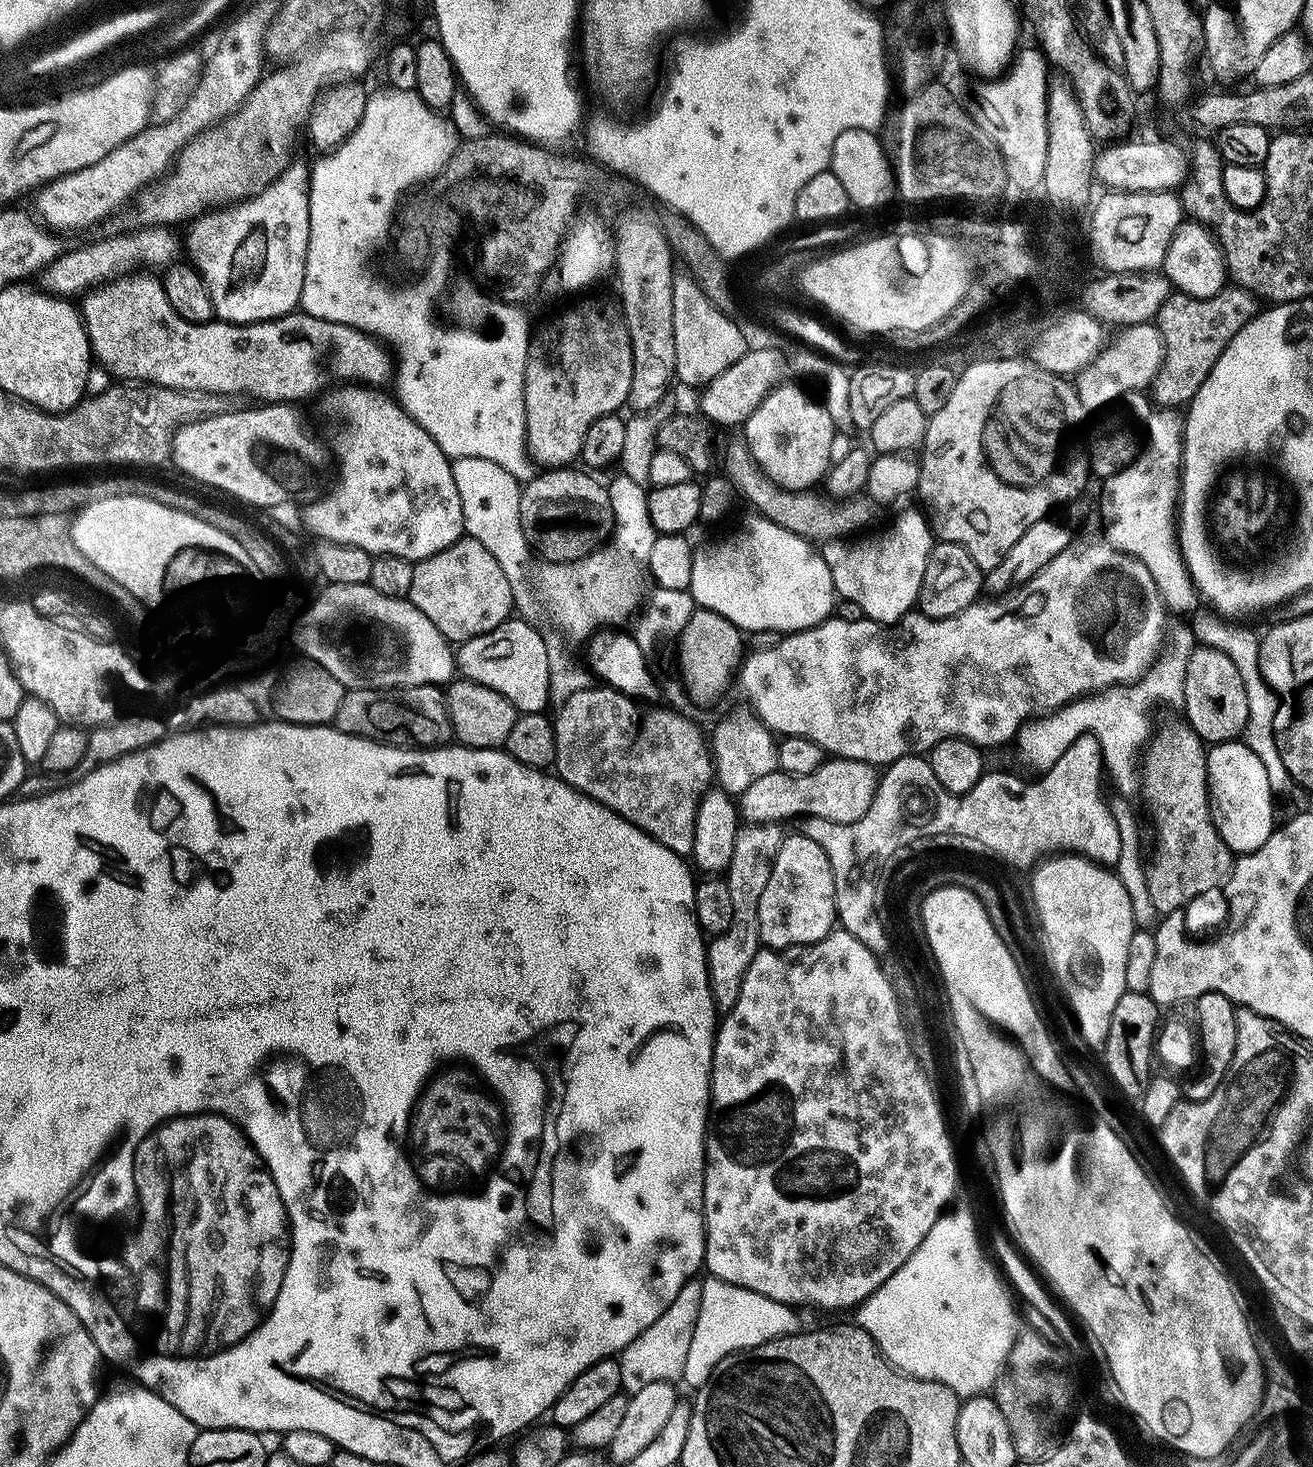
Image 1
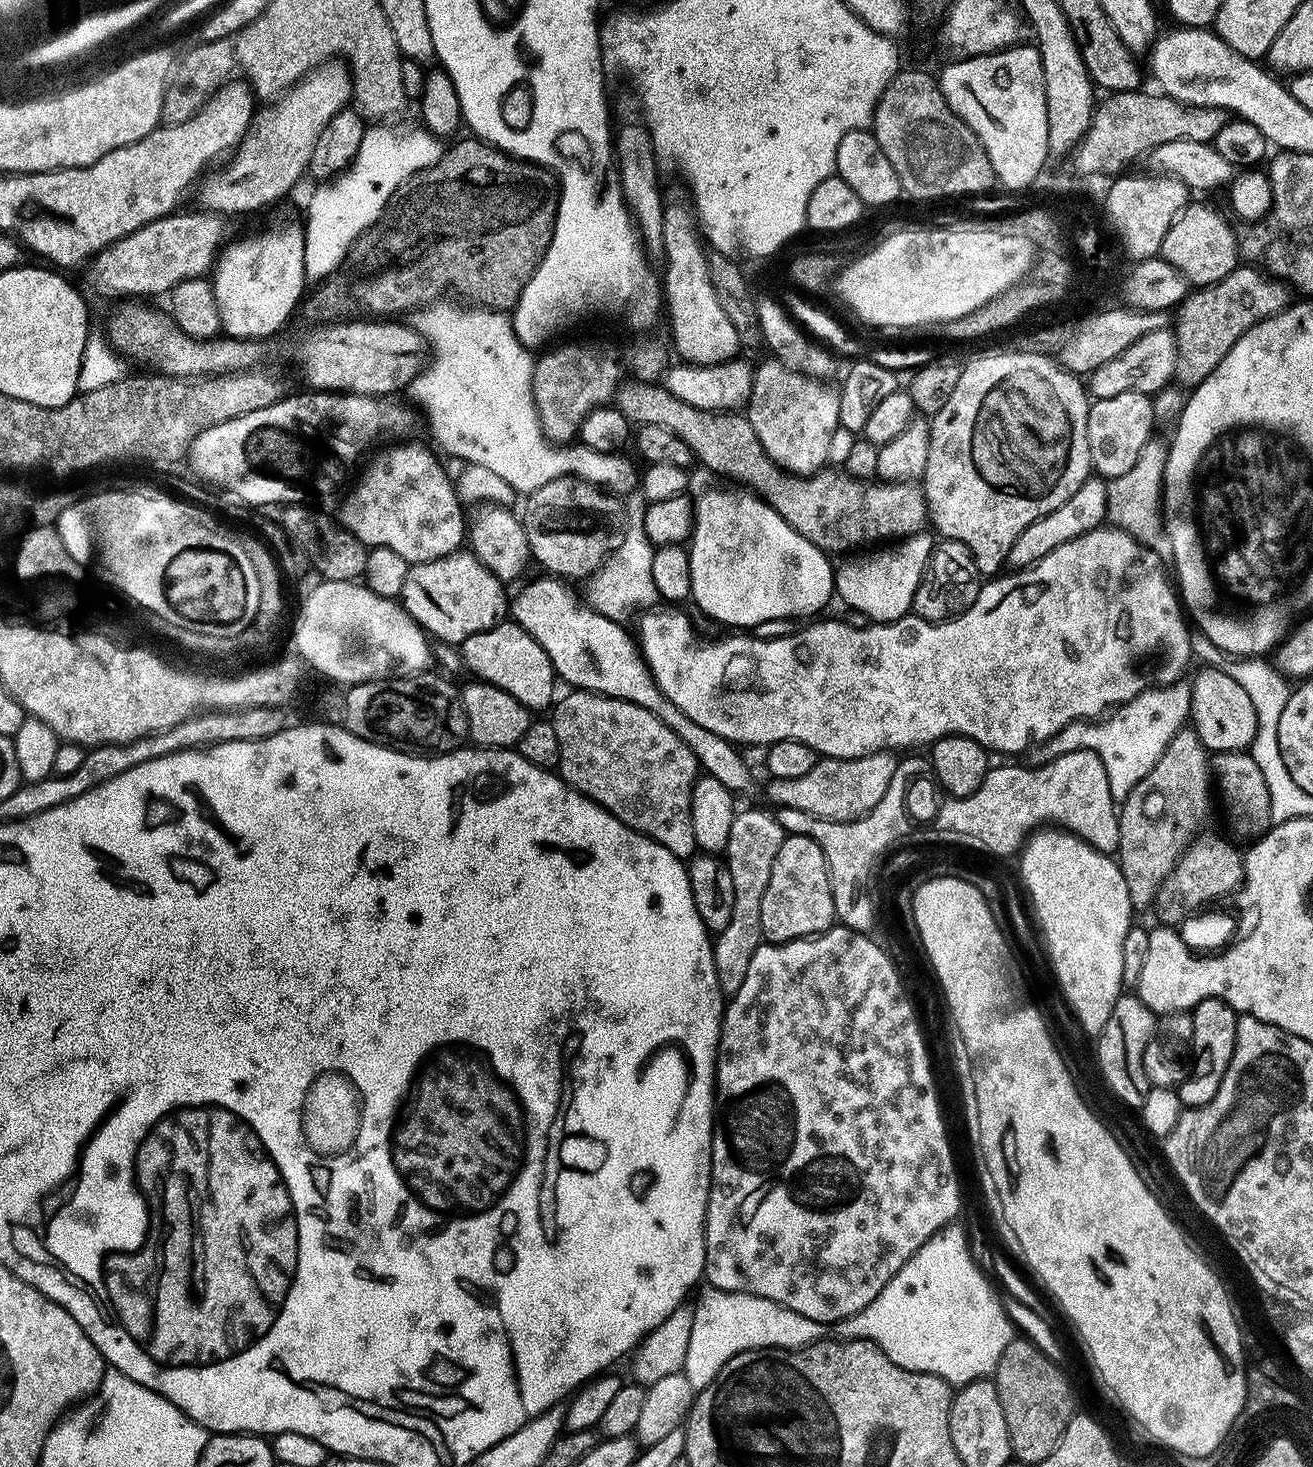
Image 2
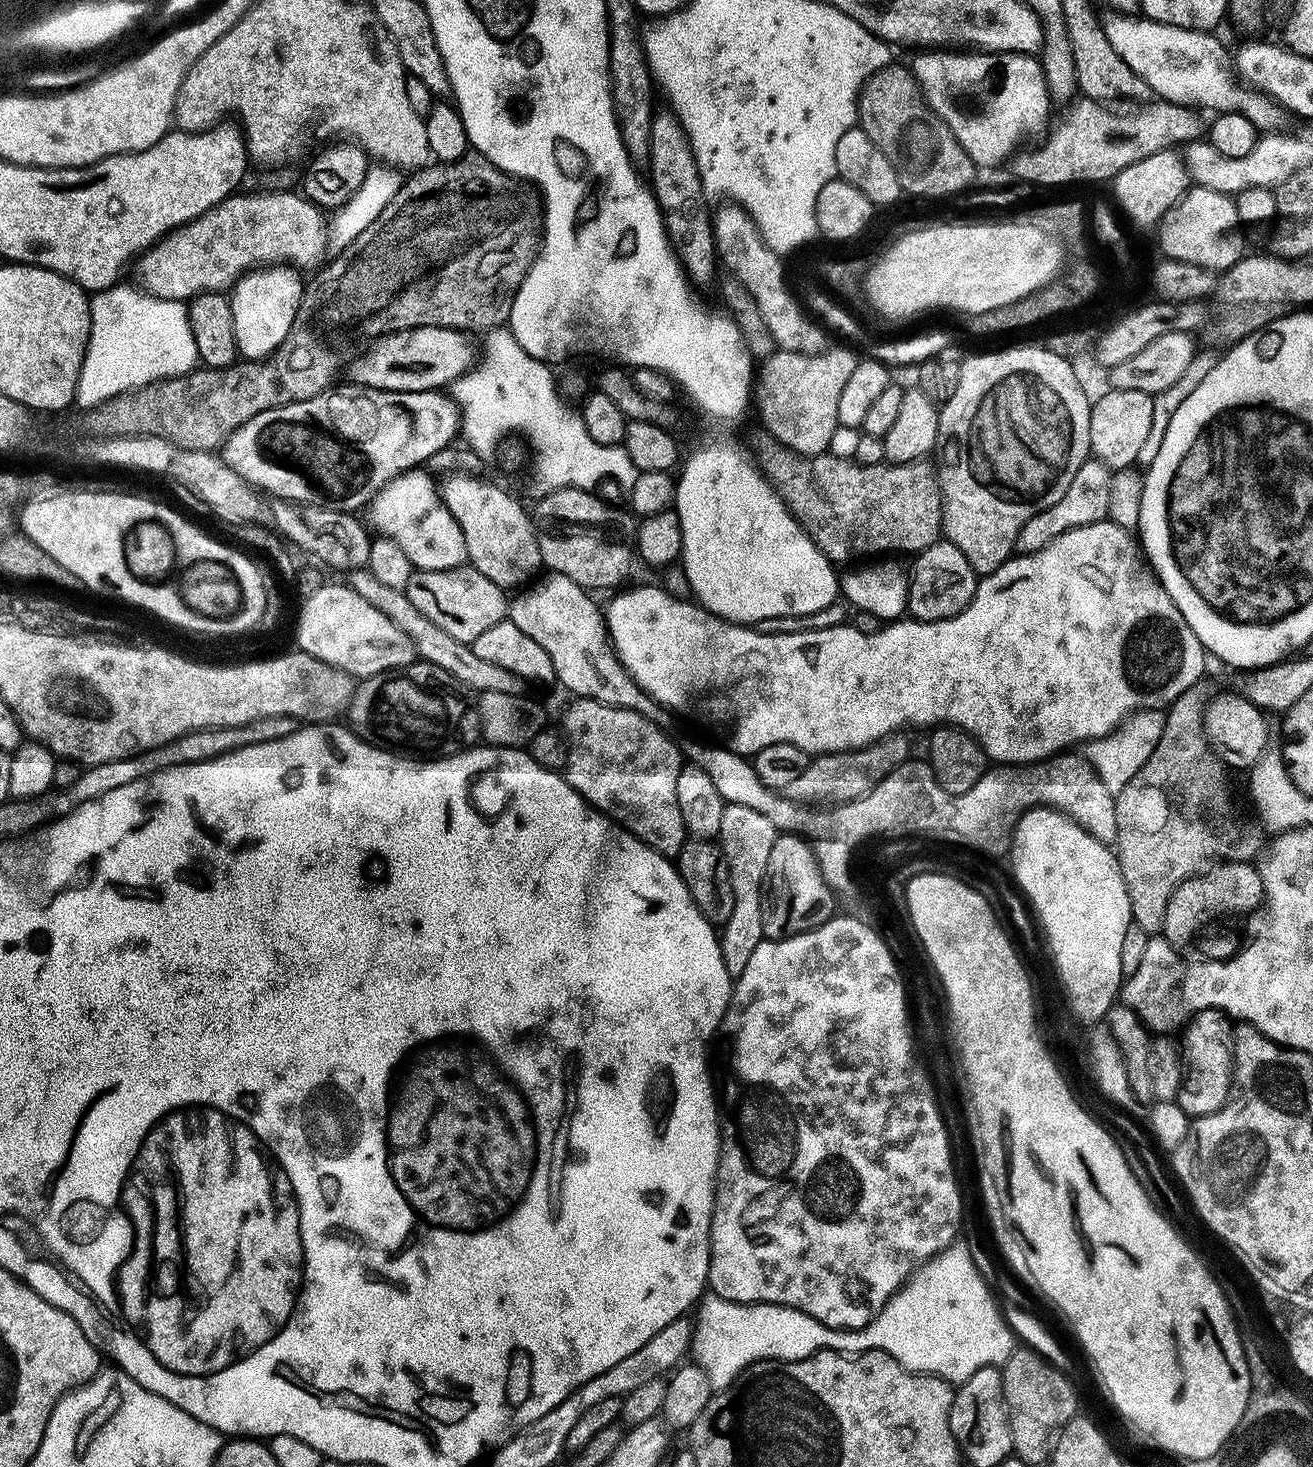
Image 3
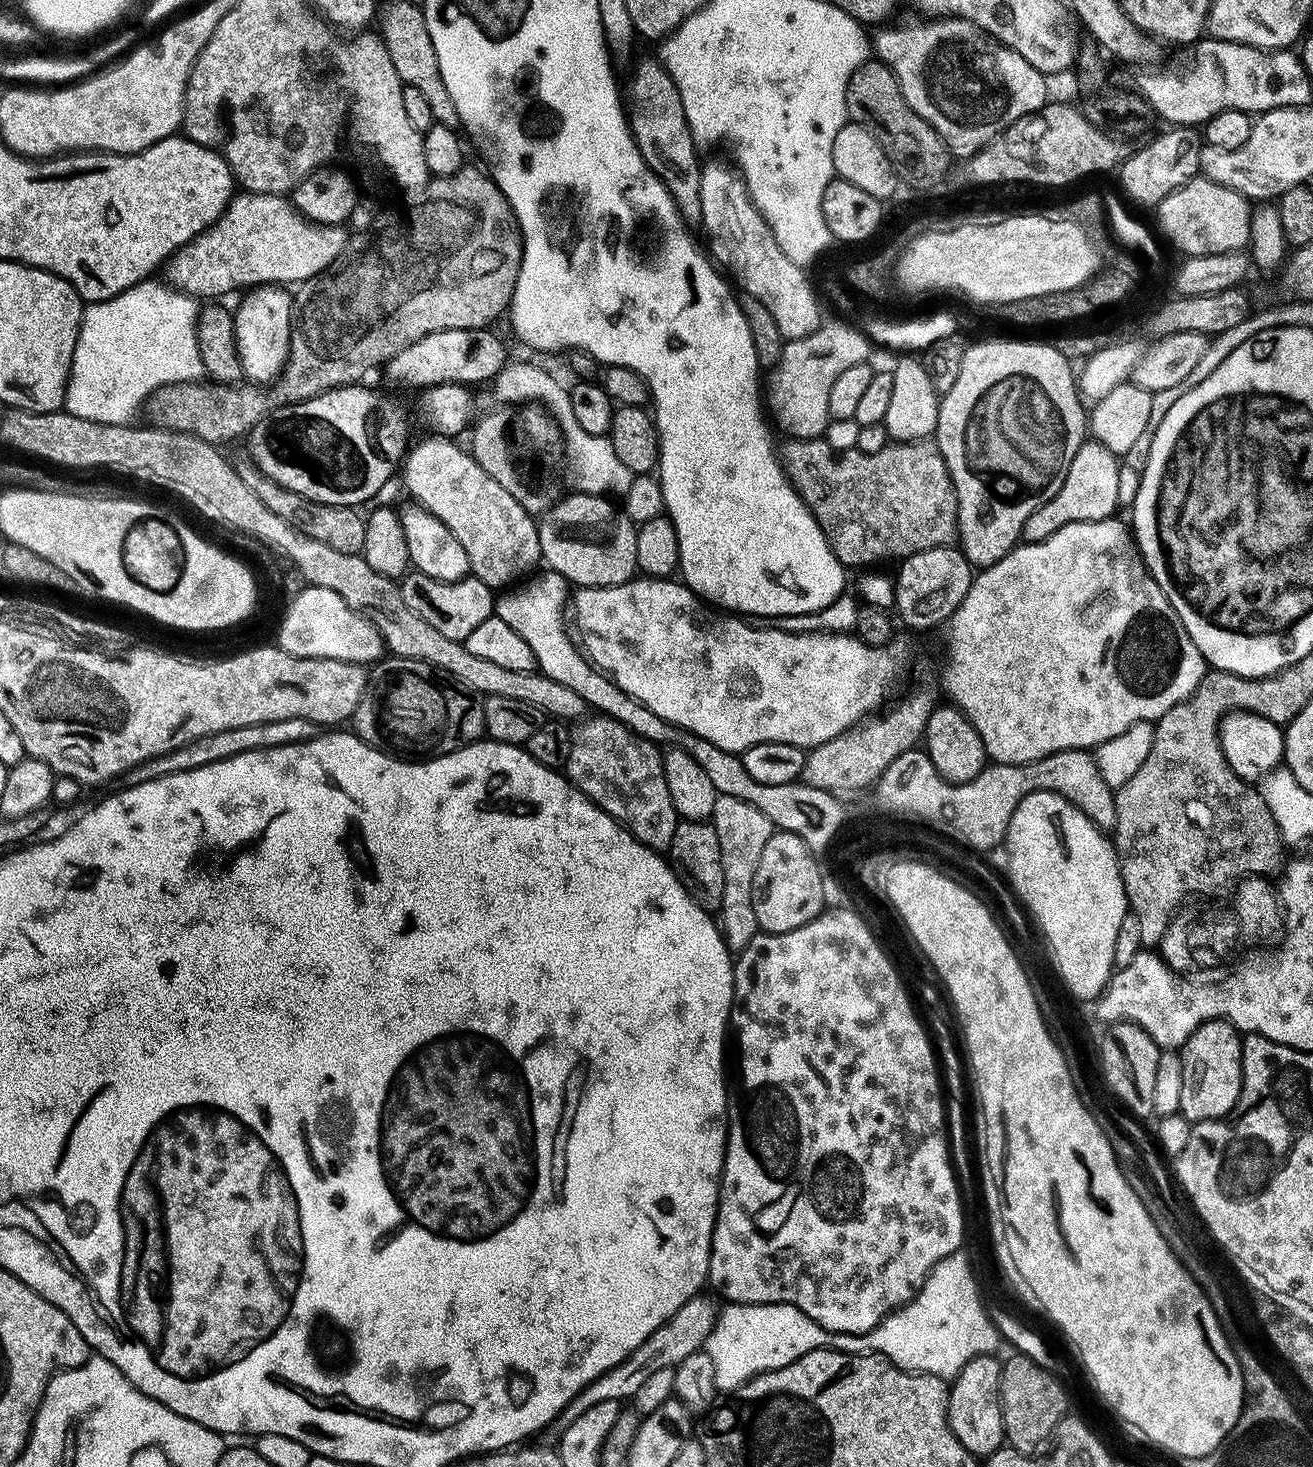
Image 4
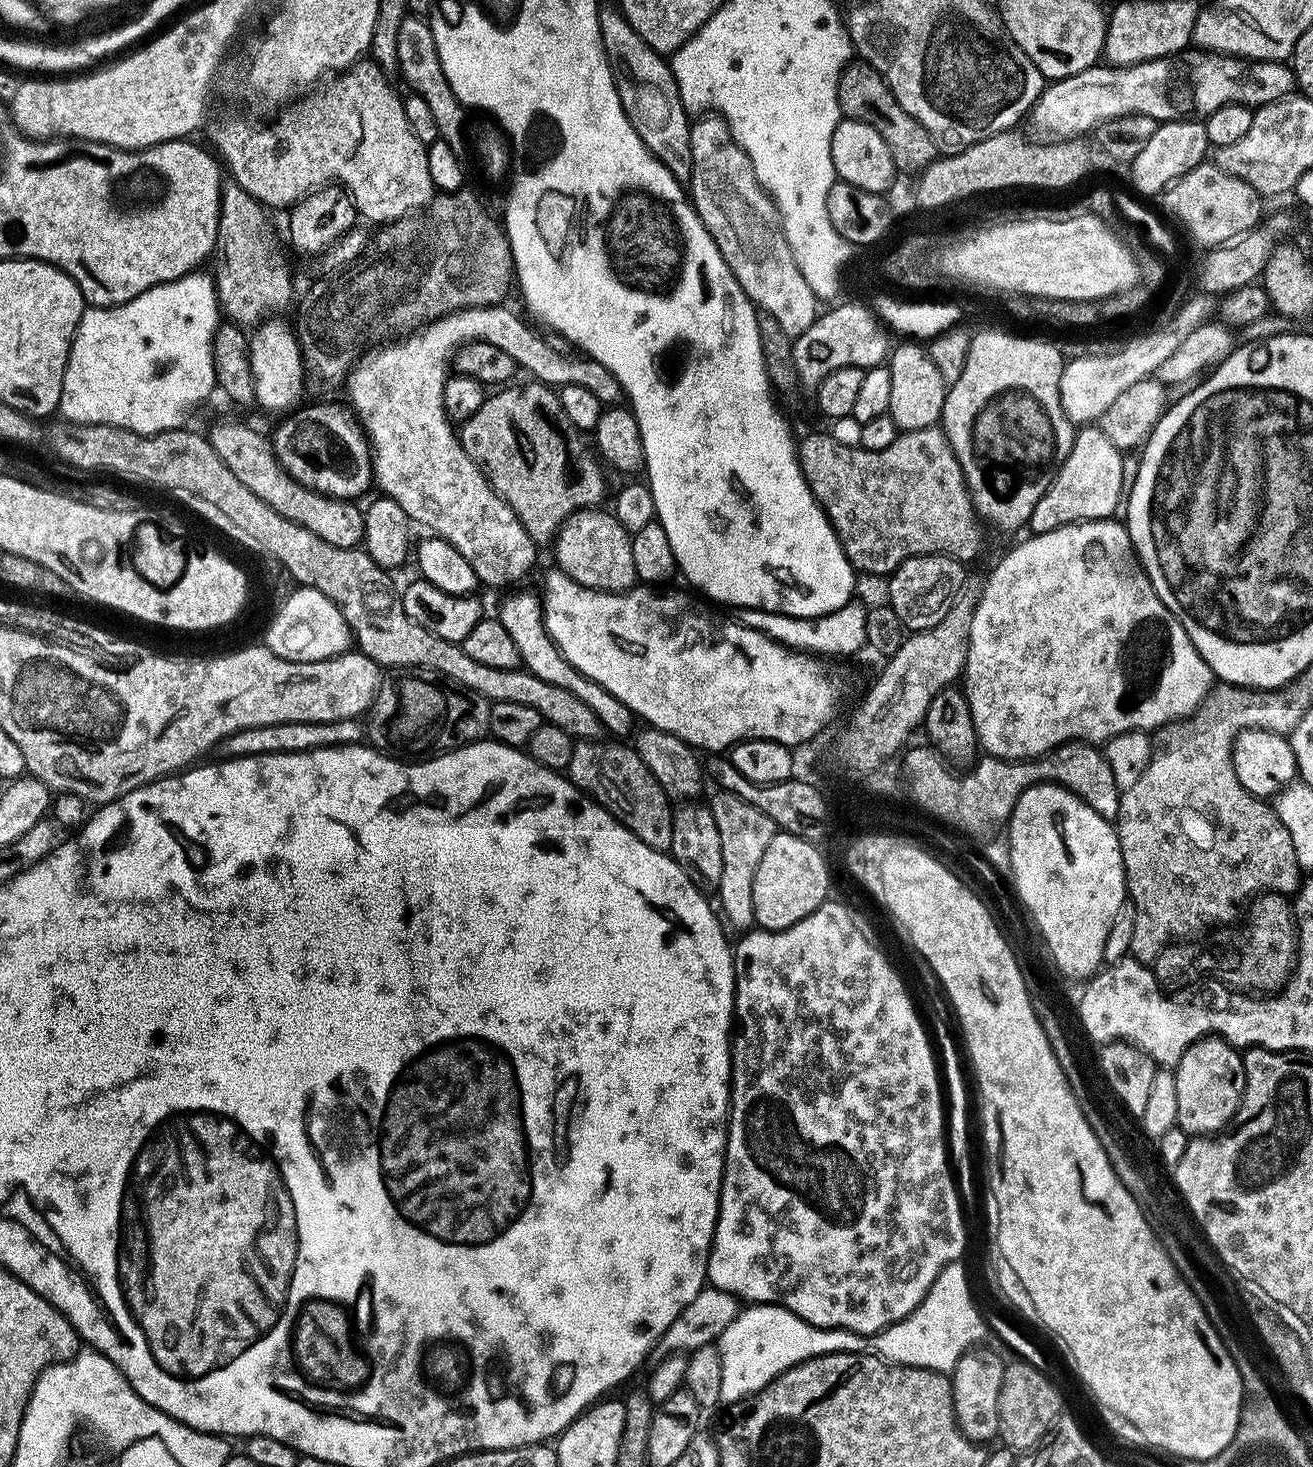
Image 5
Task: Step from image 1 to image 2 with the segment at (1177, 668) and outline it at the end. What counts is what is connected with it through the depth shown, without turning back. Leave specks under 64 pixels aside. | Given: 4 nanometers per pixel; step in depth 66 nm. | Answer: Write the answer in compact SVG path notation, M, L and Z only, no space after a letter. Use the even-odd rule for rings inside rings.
M1179 680L1167 686L1153 686L1134 699L1117 705L1108 715L1098 721L1076 720L1057 735L1029 749L1026 758L1031 765L1049 764L1062 754L1074 750L1089 749L1102 758L1110 782L1111 796L1122 802L1157 764L1166 746L1180 732L1191 717L1192 686L1189 681Z

